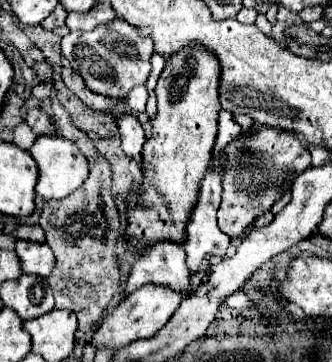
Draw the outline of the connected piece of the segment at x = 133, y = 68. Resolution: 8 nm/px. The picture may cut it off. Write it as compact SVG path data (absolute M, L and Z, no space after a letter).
M120 18L110 24L102 24L92 32L70 32L62 38L62 56L84 78L86 86L96 94L110 98L126 98L134 86L146 82L152 72L152 52L152 38L144 38L140 30Z

